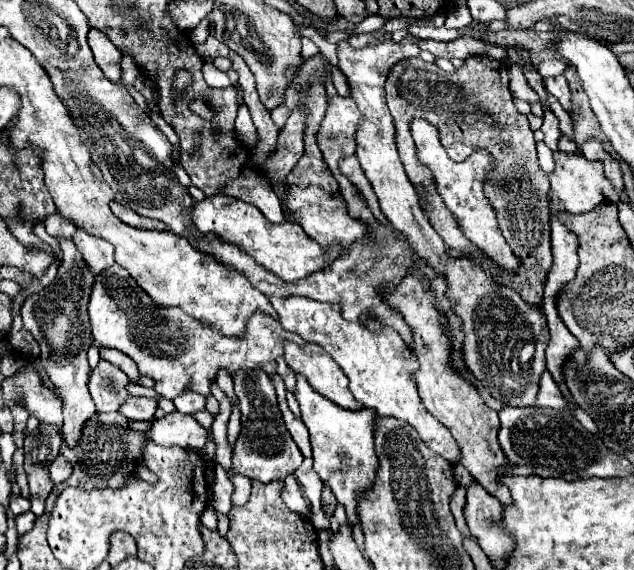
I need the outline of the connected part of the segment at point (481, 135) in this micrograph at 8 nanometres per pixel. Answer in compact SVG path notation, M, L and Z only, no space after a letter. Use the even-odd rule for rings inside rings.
M472 56L464 62L462 68L458 68L456 74L448 74L444 70L440 70L436 64L426 64L420 58L408 58L398 62L386 80L386 100L388 100L388 108L390 114L394 118L394 126L396 126L396 146L400 152L400 160L404 164L404 170L408 174L408 178L412 180L412 184L424 184L424 188L428 188L428 210L430 214L430 224L434 226L434 230L442 236L442 240L446 242L448 248L458 250L464 256L474 258L476 264L480 264L486 274L490 274L494 280L514 288L516 292L520 292L520 296L524 296L524 300L532 302L532 304L540 304L542 300L542 290L544 290L544 280L546 274L552 266L552 252L550 252L550 204L548 204L548 176L540 170L538 166L538 156L536 156L536 142L534 142L534 134L528 126L528 120L524 114L520 114L514 108L512 102L512 94L508 88L508 66L506 62L500 60L492 60L488 56ZM414 118L424 118L430 124L434 124L440 132L440 144L446 148L448 156L454 162L462 162L466 160L466 156L470 156L474 150L488 150L492 154L492 158L496 160L496 172L492 176L492 180L486 184L486 196L492 202L496 216L498 216L498 224L500 230L506 238L506 242L512 246L512 250L522 258L522 268L518 274L508 274L508 272L500 272L458 228L452 212L448 212L448 208L444 206L440 194L434 188L432 182L432 174L428 168L424 168L418 158L416 158L416 150L414 150L414 142L410 136L410 128L408 124Z

